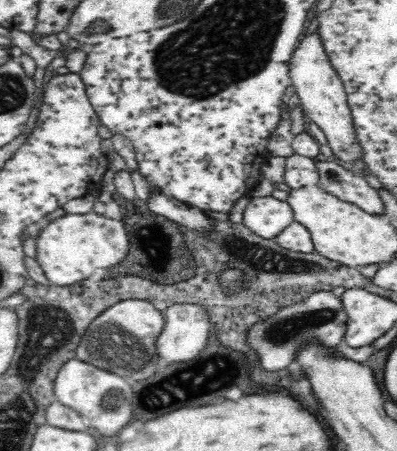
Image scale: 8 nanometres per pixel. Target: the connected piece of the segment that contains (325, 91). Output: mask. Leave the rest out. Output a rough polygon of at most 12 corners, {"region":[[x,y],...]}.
{"region":[[314,28],[289,62],[303,112],[333,155],[363,160],[345,86]]}

